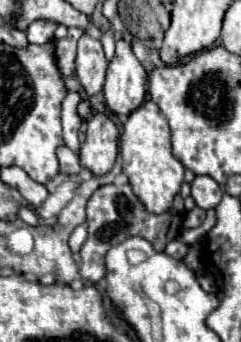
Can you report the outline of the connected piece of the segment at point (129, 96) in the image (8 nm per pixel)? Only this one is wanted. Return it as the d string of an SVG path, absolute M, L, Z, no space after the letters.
M116 41L116 55L108 65L104 99L114 115L128 115L146 97L146 71L134 57L128 41Z

